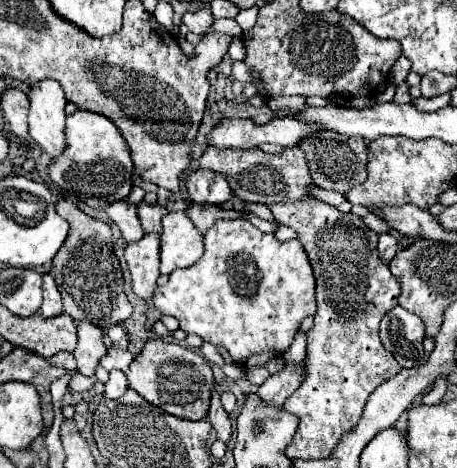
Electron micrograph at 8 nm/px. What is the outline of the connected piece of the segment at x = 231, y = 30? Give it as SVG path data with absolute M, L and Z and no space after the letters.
M219 18L219 20L215 20L215 30L217 30L217 32L225 32L225 34L229 34L229 36L239 36L239 34L243 34L243 32L241 32L241 26L237 24L235 18Z

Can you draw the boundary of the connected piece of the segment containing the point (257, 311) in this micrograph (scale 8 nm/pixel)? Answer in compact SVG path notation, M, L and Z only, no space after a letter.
M223 220L203 234L205 254L189 268L171 272L165 286L155 292L155 308L161 314L175 316L181 330L197 334L203 342L223 346L233 362L243 368L265 366L271 358L281 356L293 342L299 324L315 314L315 276L309 266L307 254L297 240L279 242L273 234L263 234L247 220Z

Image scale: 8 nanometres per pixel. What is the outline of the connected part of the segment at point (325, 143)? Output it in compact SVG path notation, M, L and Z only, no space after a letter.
M323 132L307 138L307 142L303 142L303 146L299 148L305 152L311 176L319 188L347 194L351 188L367 180L367 142L363 142L363 138L349 138L337 132Z

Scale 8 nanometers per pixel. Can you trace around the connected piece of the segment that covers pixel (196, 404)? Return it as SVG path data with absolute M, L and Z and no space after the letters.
M149 340L127 370L129 388L141 394L149 404L185 420L201 420L207 414L213 390L211 364L195 350L161 340Z

